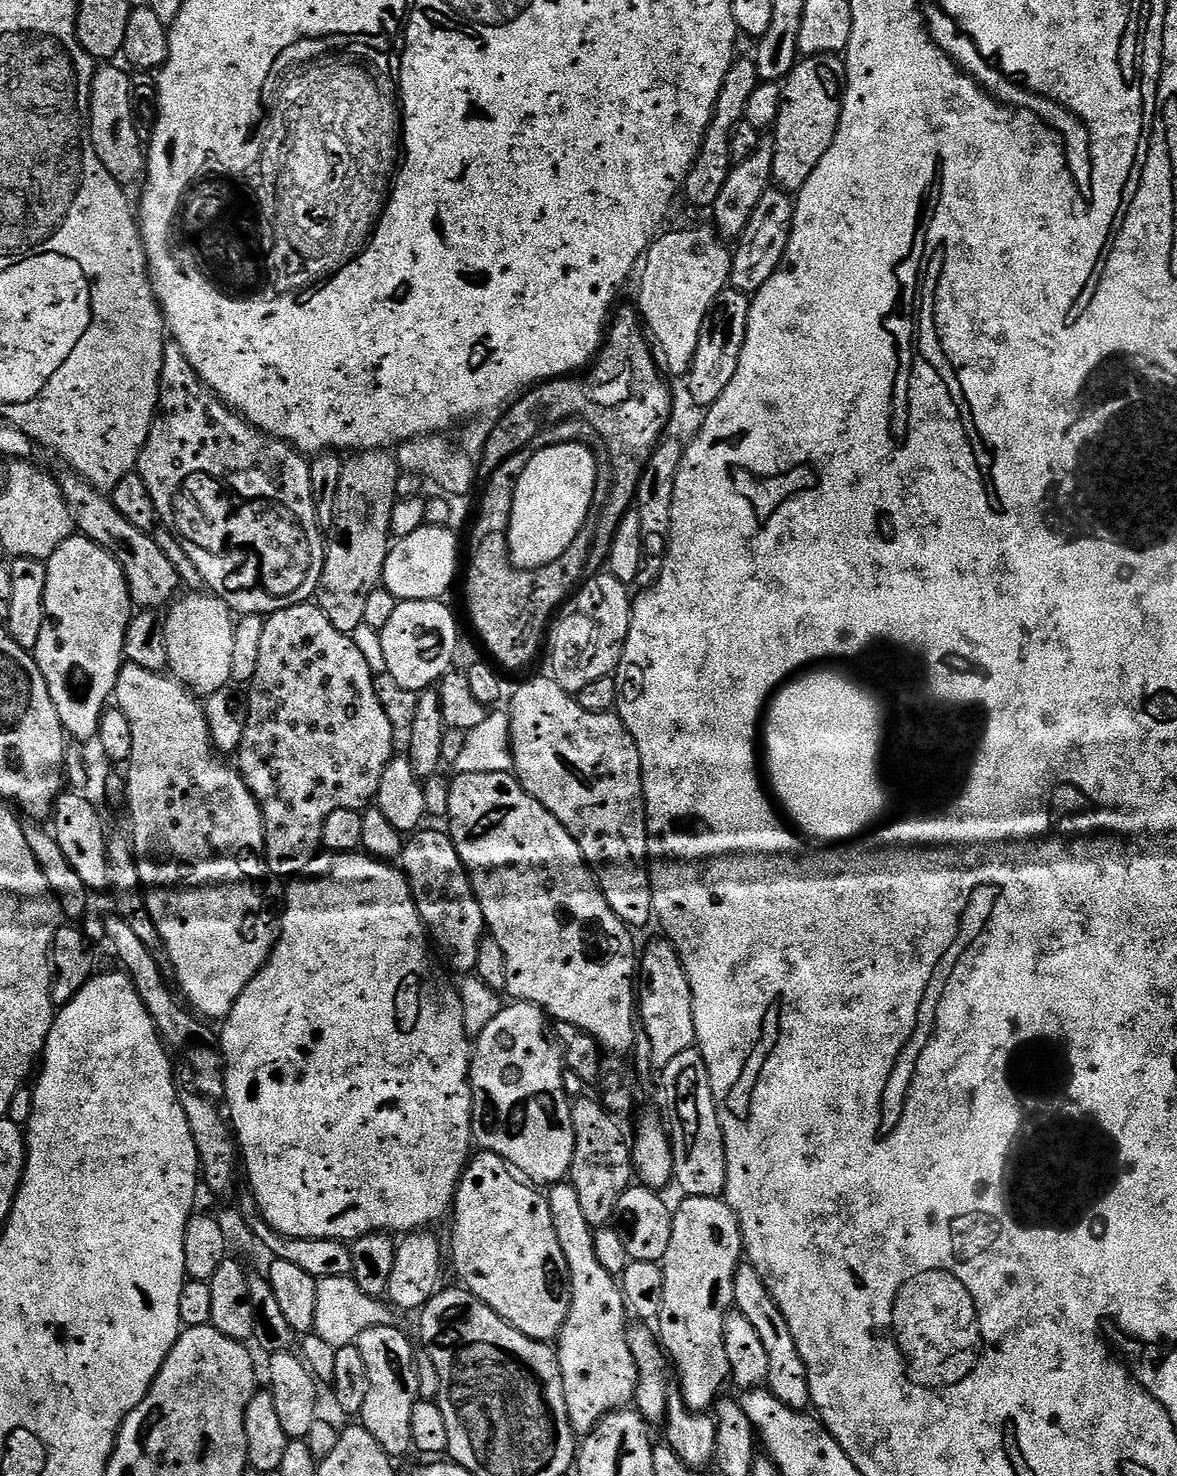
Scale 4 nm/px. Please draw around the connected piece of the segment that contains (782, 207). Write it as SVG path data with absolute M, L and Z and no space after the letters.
M772 186L762 194L758 206L754 206L754 214L746 230L738 237L738 243L735 245L737 248L732 252L731 287L737 288L740 292L755 294L776 273L790 242L793 211L794 200L789 193Z

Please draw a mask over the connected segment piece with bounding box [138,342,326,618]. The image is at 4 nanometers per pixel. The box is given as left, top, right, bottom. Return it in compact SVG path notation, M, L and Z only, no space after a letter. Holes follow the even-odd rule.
M175 342L165 343L164 346L156 417L150 426L146 446L140 452L138 471L146 482L146 490L150 490L150 498L154 498L159 523L168 527L182 554L192 554L198 560L198 552L194 552L194 548L200 548L208 552L208 556L220 560L236 558L238 572L254 572L252 588L258 588L262 594L280 594L280 600L227 600L226 606L233 613L267 618L278 610L307 604L315 597L324 565L326 540L320 537L322 529L314 514L308 460L291 444L255 428L251 422L233 412L207 388L202 378L198 378L194 366L190 366L186 354L182 354ZM220 470L226 476L238 472L238 478L242 472L246 474L246 470L252 470L252 476L258 480L262 478L260 488L264 488L270 496L280 494L280 498L258 498L258 504L250 506L228 492L226 480L216 476Z

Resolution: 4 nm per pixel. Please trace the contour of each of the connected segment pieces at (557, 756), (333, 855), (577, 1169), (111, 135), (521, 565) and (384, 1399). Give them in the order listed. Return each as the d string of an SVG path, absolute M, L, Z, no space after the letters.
M544 676L526 681L506 704L514 775L539 804L562 822L574 842L578 842L584 861L592 869L606 902L610 902L610 910L629 929L644 928L653 923L654 913L652 879L648 877L648 818L638 746L619 715L582 710L573 693L562 690L556 680Z
M324 852L313 856L312 861L304 867L299 876L289 879L282 901L282 911L278 917L278 939L272 945L268 953L268 960L260 968L260 973L250 981L242 994L234 1002L230 1014L224 1017L222 1027L219 1029L218 1039L220 1051L224 1054L224 1095L228 1100L227 1115L230 1117L230 1127L235 1135L239 1155L242 1157L242 1168L248 1171L248 1184L250 1194L256 1199L265 1222L282 1236L293 1236L294 1238L330 1238L331 1240L342 1240L351 1242L359 1236L367 1236L369 1232L382 1232L385 1234L407 1234L417 1230L427 1229L428 1224L440 1220L449 1215L452 1205L456 1199L456 1187L460 1184L460 1175L468 1165L470 1157L474 1152L474 1137L472 1135L472 1049L473 1041L466 1030L466 1022L463 1018L463 1006L457 992L457 985L448 981L440 972L432 972L432 956L430 951L430 937L420 921L420 915L416 909L416 903L412 897L412 891L408 885L408 879L404 877L403 871L391 863L375 859L360 852Z
M588 1096L575 1097L572 1100L574 1158L567 1175L579 1200L582 1201L582 1211L586 1214L586 1222L590 1222L593 1230L613 1223L612 1215L614 1214L614 1206L618 1206L618 1198L622 1198L624 1191L633 1187L634 1184L634 1167L629 1137L624 1137L624 1132L620 1129L619 1122L616 1121L619 1119L599 1099L596 1100L591 1100Z
M100 66L97 67L96 72L92 75L92 85L90 86L90 102L88 103L88 131L92 134L92 145L94 146L94 150L98 154L98 158L102 162L102 166L106 166L106 170L108 171L113 178L120 181L121 185L128 186L128 183L131 180L139 181L141 177L145 175L146 172L146 152L142 147L142 140L140 144L140 136L136 133L136 120L132 117L132 80L127 76L126 73L123 72L120 68L112 68L116 66Z
M559 444L543 448L540 452L532 452L528 465L516 479L513 510L506 535L508 538L508 557L516 570L541 568L566 554L568 547L585 531L585 524L592 512L595 486L595 454L585 444Z
M376 1326L364 1330L356 1339L356 1349L365 1359L369 1377L366 1399L358 1413L361 1427L370 1431L388 1456L399 1458L412 1448L410 1417L419 1396L416 1372L416 1350L399 1327Z

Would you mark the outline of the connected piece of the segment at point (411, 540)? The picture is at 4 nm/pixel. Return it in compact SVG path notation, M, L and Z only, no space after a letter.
M425 526L414 530L414 534L399 537L389 547L384 567L383 587L394 594L396 601L401 600L438 600L447 597L452 583L456 580L456 538L457 533L447 526Z

